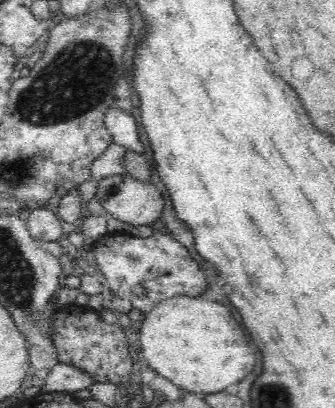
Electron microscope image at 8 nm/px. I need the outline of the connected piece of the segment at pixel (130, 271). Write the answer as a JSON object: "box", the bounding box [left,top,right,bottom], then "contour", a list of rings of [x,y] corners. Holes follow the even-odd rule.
{"box":[93,233,210,315],"contour":[[[157,233],[152,235],[152,237],[134,237],[131,235],[119,235],[108,234],[103,238],[96,241],[93,247],[93,252],[95,253],[96,263],[98,264],[98,269],[100,276],[104,276],[109,283],[109,287],[112,291],[112,295],[116,295],[121,299],[127,300],[131,303],[132,307],[139,309],[143,315],[148,314],[155,306],[166,299],[171,299],[175,295],[193,295],[199,296],[204,295],[210,288],[207,285],[207,277],[203,273],[203,269],[199,267],[197,260],[189,253],[189,250],[179,242],[175,240],[175,236],[171,236],[171,233]],[[135,285],[143,285],[147,289],[147,293],[144,299],[137,297],[133,294],[133,287]]]}

